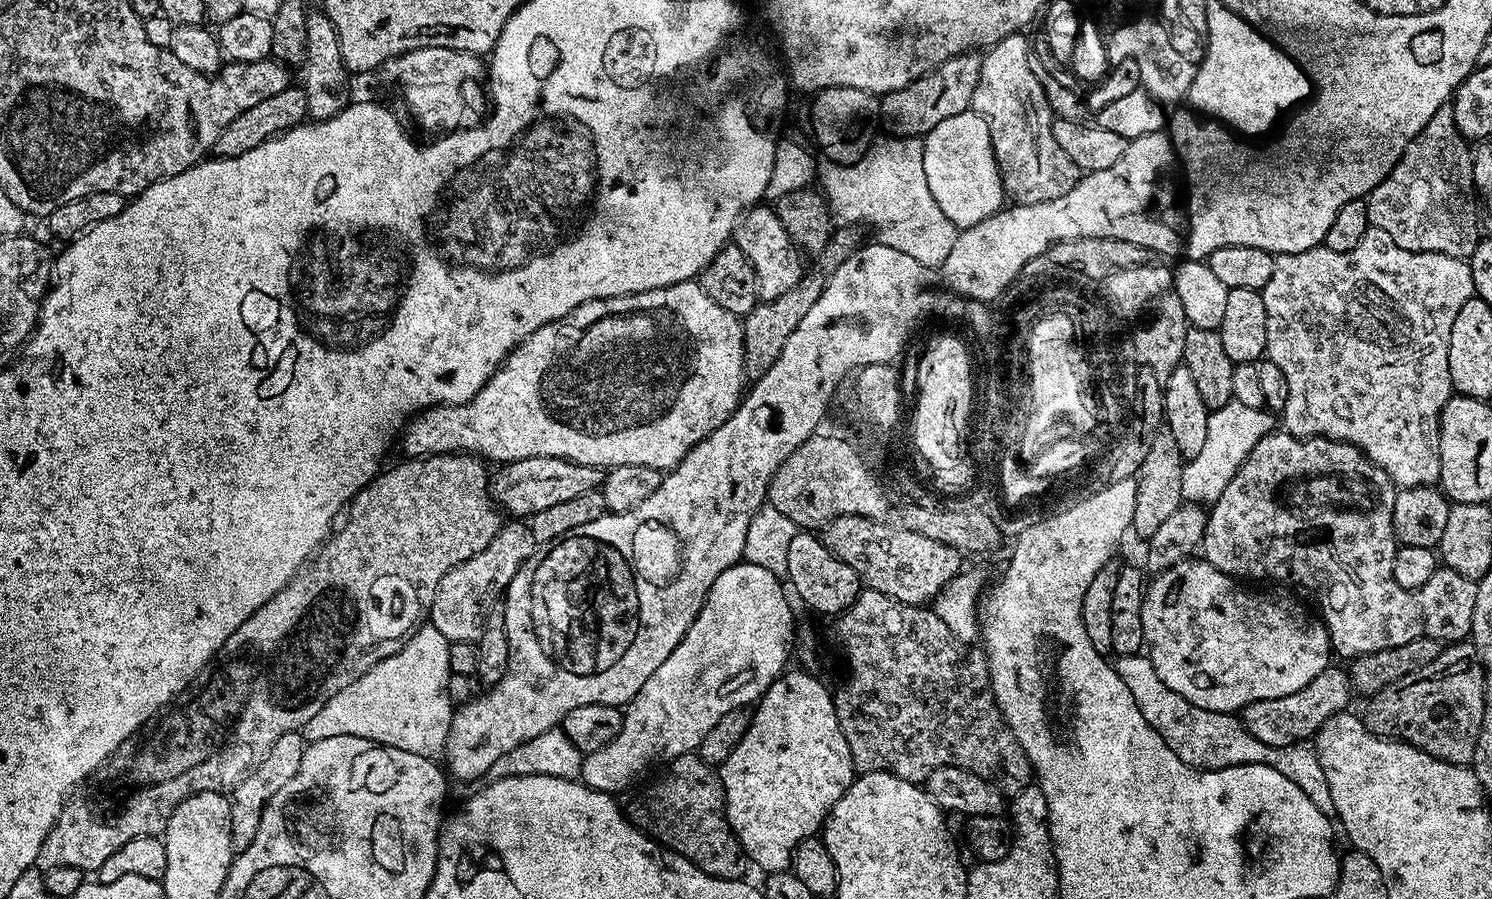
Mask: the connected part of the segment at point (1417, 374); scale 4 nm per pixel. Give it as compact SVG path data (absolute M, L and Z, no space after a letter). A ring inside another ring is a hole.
M1371 226L1366 234L1362 234L1362 242L1358 242L1358 246L1354 246L1354 250L1349 252L1321 246L1298 254L1277 255L1274 274L1270 274L1270 282L1266 282L1262 295L1266 306L1266 356L1274 362L1274 366L1278 366L1278 370L1282 370L1282 374L1286 374L1288 397L1282 413L1283 431L1301 438L1324 436L1327 440L1353 444L1361 452L1365 452L1373 464L1386 470L1397 489L1435 485L1440 478L1440 411L1454 395L1448 361L1450 330L1454 330L1454 318L1458 318L1458 310L1462 310L1462 306L1473 299L1475 291L1472 265L1468 260L1450 258L1450 254L1402 250L1402 246L1398 246L1394 238L1386 234L1386 230Z

